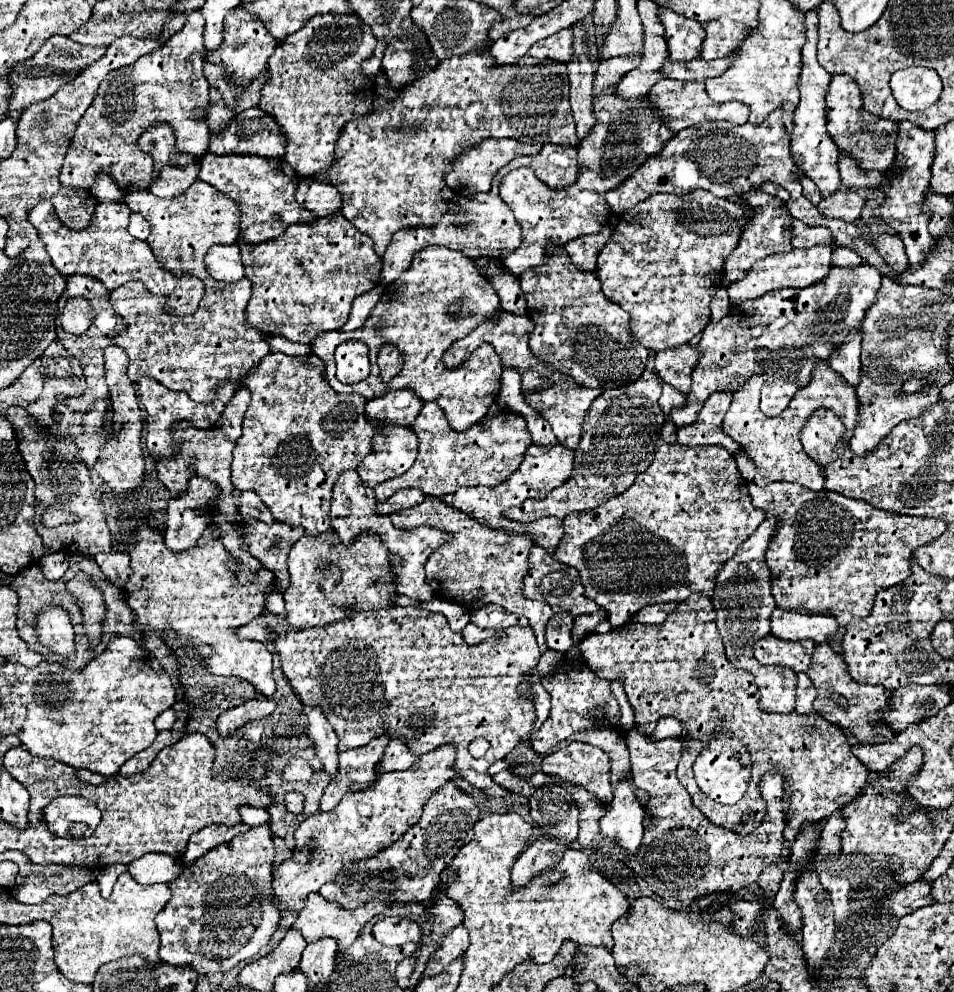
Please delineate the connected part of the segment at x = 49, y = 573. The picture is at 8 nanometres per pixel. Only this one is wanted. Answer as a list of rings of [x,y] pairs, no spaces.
[[[63,553],[47,555],[41,560],[40,570],[49,580],[58,580],[64,576],[64,572],[68,568],[68,556]]]

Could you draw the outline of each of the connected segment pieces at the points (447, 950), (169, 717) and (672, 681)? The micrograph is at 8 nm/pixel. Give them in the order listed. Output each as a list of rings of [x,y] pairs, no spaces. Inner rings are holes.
[[[458,926],[456,930],[452,930],[452,934],[444,936],[444,944],[428,960],[424,976],[436,976],[436,974],[440,974],[454,958],[462,956],[466,952],[466,948],[468,948],[468,932],[466,932],[464,926]]]
[[[166,710],[166,712],[162,712],[162,714],[154,720],[154,726],[156,726],[158,732],[162,732],[162,730],[170,730],[172,724],[174,724],[174,720],[176,720],[176,714],[174,714],[172,710]]]
[[[700,593],[692,594],[685,601],[680,602],[676,606],[676,610],[668,616],[668,620],[664,620],[658,626],[628,622],[620,628],[612,628],[608,634],[590,634],[588,638],[584,638],[578,644],[578,648],[582,650],[582,658],[586,660],[586,664],[598,676],[608,678],[608,680],[614,680],[618,676],[624,682],[624,692],[628,694],[628,702],[634,710],[634,728],[640,734],[650,736],[652,730],[656,728],[656,722],[666,716],[672,716],[678,722],[682,722],[684,748],[682,748],[682,756],[680,756],[680,764],[678,764],[678,780],[688,790],[692,802],[704,812],[704,816],[730,832],[752,834],[752,830],[756,826],[760,826],[760,822],[764,820],[766,802],[758,790],[758,784],[766,772],[776,772],[790,782],[792,792],[790,792],[790,808],[788,808],[786,822],[790,828],[796,828],[796,830],[802,824],[828,818],[842,804],[856,798],[856,794],[860,794],[868,782],[868,770],[864,768],[864,764],[858,758],[854,758],[848,738],[840,726],[830,724],[818,712],[808,714],[808,716],[802,716],[796,712],[770,714],[770,712],[762,712],[758,708],[760,694],[758,694],[758,686],[756,686],[752,674],[730,666],[730,662],[724,654],[722,638],[716,628],[716,610],[714,610],[712,600],[706,596],[700,596]],[[722,718],[724,720],[728,718],[732,722],[732,732],[736,736],[740,736],[742,742],[746,742],[750,746],[750,754],[752,754],[750,788],[742,796],[742,800],[734,806],[724,806],[724,804],[718,804],[716,800],[708,798],[696,786],[696,780],[694,780],[694,762],[698,758],[698,754],[702,752],[702,748],[706,748],[708,742],[712,740],[714,728],[718,726],[718,722]]]

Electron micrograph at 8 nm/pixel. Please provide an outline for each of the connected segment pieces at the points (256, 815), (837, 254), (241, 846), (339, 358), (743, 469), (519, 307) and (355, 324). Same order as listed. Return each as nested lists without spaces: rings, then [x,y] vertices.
[[[242,806],[240,808],[240,820],[244,824],[248,822],[260,822],[260,824],[268,824],[268,814],[262,808],[252,808],[252,806]]]
[[[838,246],[834,250],[834,254],[832,254],[832,266],[848,266],[848,268],[852,268],[852,266],[860,266],[860,264],[862,264],[862,258],[854,250],[850,250],[846,246]]]
[[[256,826],[250,828],[246,834],[236,836],[232,842],[220,844],[216,848],[212,848],[210,852],[206,852],[202,858],[194,860],[190,864],[185,864],[180,874],[180,878],[176,878],[176,882],[170,882],[170,890],[172,890],[172,900],[166,904],[166,908],[160,912],[160,924],[158,924],[158,916],[156,916],[156,926],[160,926],[160,958],[172,966],[194,966],[194,970],[198,970],[198,974],[206,974],[206,972],[220,972],[220,970],[230,970],[234,968],[238,962],[250,960],[252,956],[258,954],[258,950],[262,948],[262,942],[270,942],[272,934],[276,932],[278,920],[280,920],[280,910],[274,902],[272,896],[272,866],[274,866],[274,842],[272,842],[272,832],[268,826]]]
[[[358,340],[342,342],[336,348],[336,378],[344,384],[356,384],[370,374],[370,360],[368,360],[368,346]]]
[[[738,450],[738,452],[734,454],[734,458],[736,458],[736,462],[738,462],[738,470],[740,470],[740,474],[744,474],[744,478],[746,478],[748,482],[752,482],[756,470],[754,470],[752,460],[748,458],[748,454],[744,454],[744,450]]]
[[[492,270],[490,282],[500,298],[502,310],[510,314],[526,314],[526,302],[524,302],[524,292],[520,290],[520,282],[512,274],[502,274],[500,270]]]
[[[376,286],[376,290],[368,290],[368,294],[360,294],[360,296],[356,298],[356,302],[352,304],[350,318],[348,318],[348,322],[344,324],[342,330],[348,332],[348,330],[360,328],[360,326],[366,322],[368,314],[372,312],[372,308],[376,306],[376,302],[380,300],[380,294],[382,294],[382,286]]]

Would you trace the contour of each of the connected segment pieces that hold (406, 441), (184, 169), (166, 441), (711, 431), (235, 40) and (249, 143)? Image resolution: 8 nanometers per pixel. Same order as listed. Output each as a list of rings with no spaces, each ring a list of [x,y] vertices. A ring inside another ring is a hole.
[[[386,424],[384,430],[372,438],[372,452],[360,462],[358,474],[370,488],[404,474],[416,460],[418,438],[412,428]]]
[[[158,124],[154,128],[150,128],[148,132],[144,132],[140,136],[140,148],[144,152],[148,152],[156,164],[154,164],[154,182],[148,188],[152,194],[160,196],[160,198],[176,198],[180,196],[184,190],[188,190],[188,186],[192,186],[198,178],[200,172],[200,158],[192,156],[192,154],[178,154],[176,146],[174,146],[174,132],[168,124]]]
[[[144,376],[144,378],[138,380],[138,392],[140,392],[140,400],[144,404],[144,410],[148,414],[148,418],[146,418],[146,430],[148,430],[148,434],[146,434],[146,446],[148,446],[150,454],[154,456],[154,460],[168,460],[168,458],[174,458],[174,454],[176,454],[176,444],[172,442],[172,432],[170,432],[172,424],[176,424],[180,420],[188,420],[194,426],[204,426],[204,430],[212,428],[216,424],[216,420],[220,418],[226,402],[236,392],[236,388],[234,388],[232,382],[226,382],[220,388],[220,392],[218,392],[216,402],[212,402],[212,404],[196,404],[194,400],[190,400],[188,394],[184,394],[184,392],[172,392],[166,386],[158,384],[156,380]]]
[[[716,392],[698,414],[698,422],[678,430],[678,442],[686,446],[722,446],[734,454],[740,446],[734,440],[722,440],[722,418],[730,406],[732,394]]]
[[[234,8],[224,18],[224,42],[222,42],[222,46],[218,50],[210,52],[206,56],[206,60],[212,64],[222,64],[226,68],[226,74],[230,76],[232,84],[236,84],[238,88],[244,90],[252,84],[254,78],[258,78],[266,70],[268,58],[274,54],[276,46],[278,46],[278,42],[266,30],[264,22],[260,22],[260,18],[256,18],[256,14],[248,14],[246,10]]]
[[[248,108],[246,112],[240,112],[230,126],[220,130],[218,134],[210,134],[210,144],[206,152],[212,154],[250,154],[250,156],[262,156],[262,158],[278,158],[284,154],[284,136],[280,134],[280,128],[276,126],[276,120],[262,112],[260,108]]]

